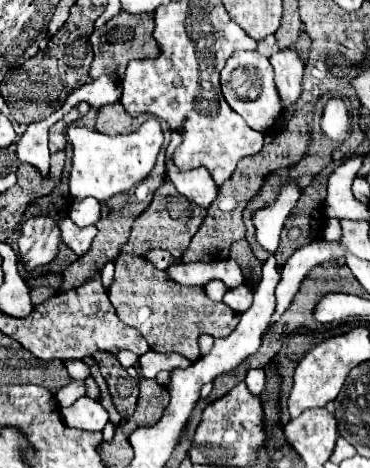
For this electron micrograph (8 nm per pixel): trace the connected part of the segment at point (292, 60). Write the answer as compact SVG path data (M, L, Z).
M295 48L279 50L269 60L275 68L275 84L283 102L283 110L287 110L297 100L297 96L301 96L303 60Z

